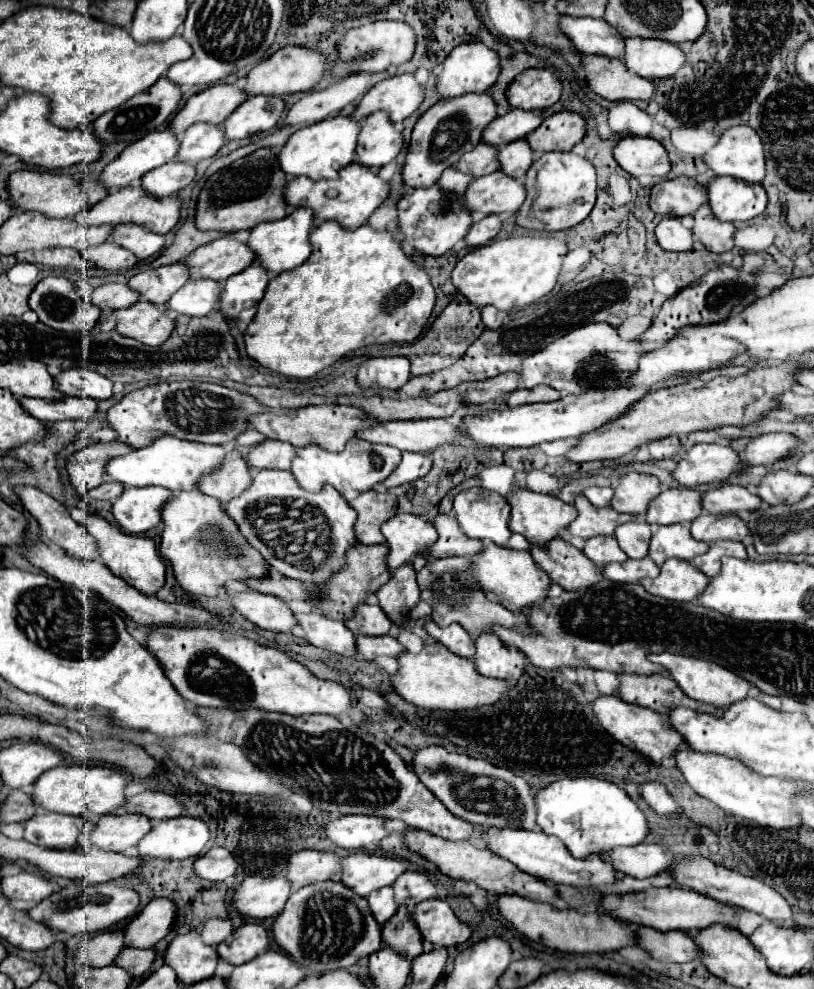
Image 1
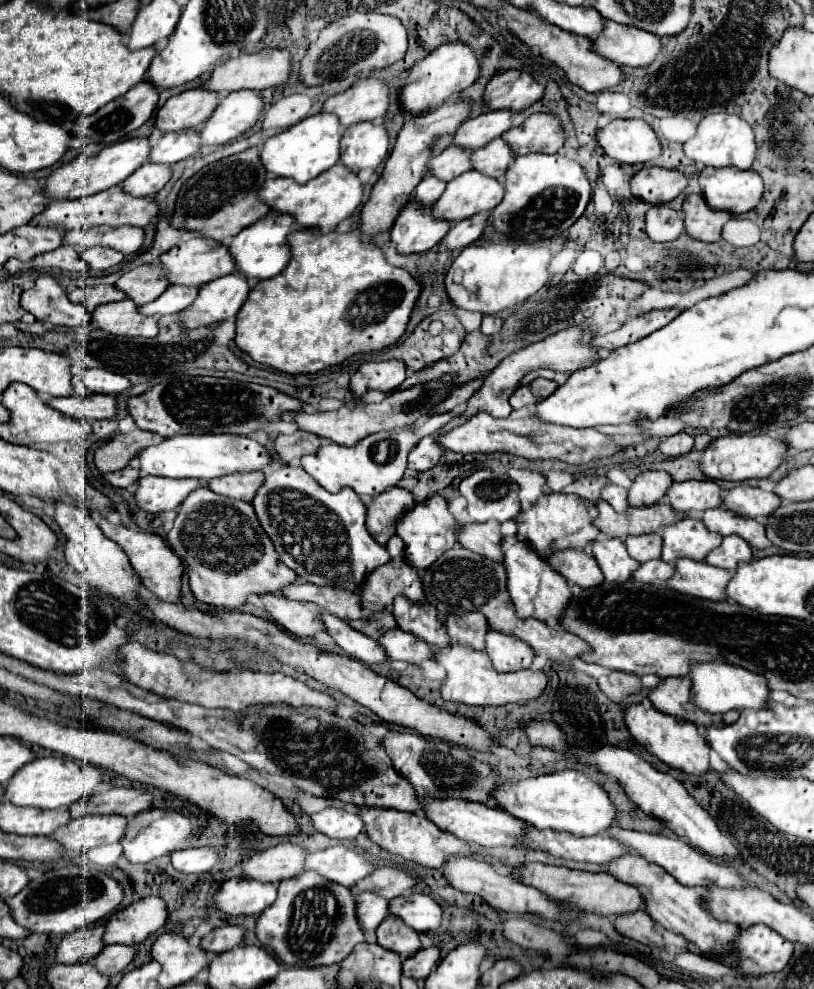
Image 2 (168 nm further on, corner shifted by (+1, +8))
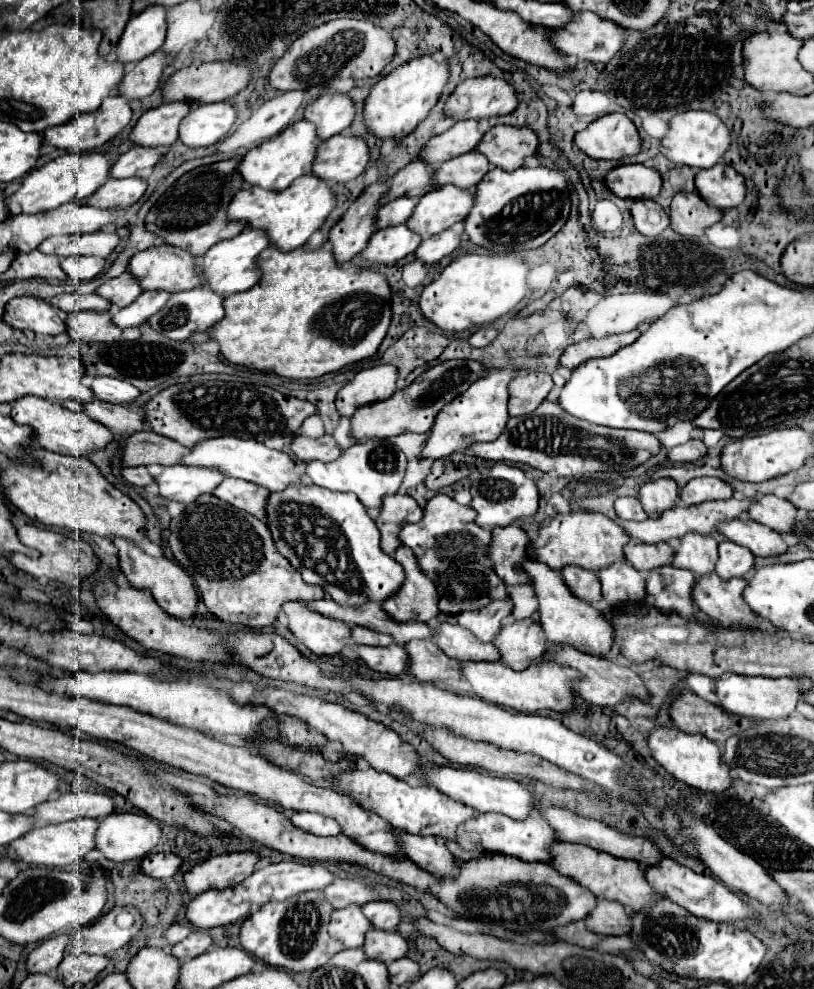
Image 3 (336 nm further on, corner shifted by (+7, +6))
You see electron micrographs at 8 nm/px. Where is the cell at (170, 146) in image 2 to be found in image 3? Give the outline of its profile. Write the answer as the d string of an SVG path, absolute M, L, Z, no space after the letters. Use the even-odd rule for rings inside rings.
M133 146L129 152L121 154L117 164L111 168L113 178L129 178L135 176L143 168L155 168L155 164L163 158L163 148L145 148Z

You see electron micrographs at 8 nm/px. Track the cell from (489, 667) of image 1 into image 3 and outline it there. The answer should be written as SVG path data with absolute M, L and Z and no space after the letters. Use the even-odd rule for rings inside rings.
M537 616L515 620L511 626L505 626L493 640L501 652L501 664L513 670L525 670L535 664L545 652L545 636L539 626Z

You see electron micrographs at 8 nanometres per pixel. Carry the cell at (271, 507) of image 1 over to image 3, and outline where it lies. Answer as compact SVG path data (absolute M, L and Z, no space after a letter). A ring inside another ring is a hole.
M309 482L289 484L289 488L269 494L265 518L277 552L301 572L307 584L321 586L339 604L383 602L405 580L401 564L381 552L379 530L353 494L333 492Z

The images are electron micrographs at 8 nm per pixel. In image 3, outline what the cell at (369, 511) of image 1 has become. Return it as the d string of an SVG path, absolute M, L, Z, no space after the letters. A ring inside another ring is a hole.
M391 494L385 496L381 514L375 520L379 532L381 532L381 550L387 554L393 554L399 542L399 530L405 522L419 522L423 516L419 504L411 496Z

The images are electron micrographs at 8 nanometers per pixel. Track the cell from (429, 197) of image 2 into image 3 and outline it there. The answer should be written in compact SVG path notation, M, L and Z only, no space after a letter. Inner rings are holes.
M401 196L397 200L387 202L381 212L379 212L379 228L387 228L387 226L397 226L397 224L405 224L409 220L409 216L413 214L413 208L417 206L417 200L409 198L409 196Z

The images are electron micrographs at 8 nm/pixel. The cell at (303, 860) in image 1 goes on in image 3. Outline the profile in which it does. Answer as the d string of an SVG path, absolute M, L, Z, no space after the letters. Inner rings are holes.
M233 852L213 856L197 864L191 872L185 874L185 884L191 894L201 894L209 888L233 888L241 884L255 866L261 862L261 856L255 852Z

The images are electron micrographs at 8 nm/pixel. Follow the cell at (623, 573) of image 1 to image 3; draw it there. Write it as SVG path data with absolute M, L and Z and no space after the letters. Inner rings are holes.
M661 566L657 570L647 572L645 588L649 600L653 598L653 604L669 614L677 612L685 618L697 616L699 610L693 606L691 600L691 588L695 582L695 574L689 570L679 570L673 566Z

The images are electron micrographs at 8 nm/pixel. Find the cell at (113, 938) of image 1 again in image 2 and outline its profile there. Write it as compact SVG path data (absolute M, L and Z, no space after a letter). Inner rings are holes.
M91 926L75 930L61 938L55 948L55 962L59 964L75 964L81 958L95 958L103 950L103 926Z

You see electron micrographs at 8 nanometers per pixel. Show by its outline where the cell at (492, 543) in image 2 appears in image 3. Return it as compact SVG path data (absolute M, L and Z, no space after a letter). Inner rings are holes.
M509 524L505 528L493 528L491 536L493 540L489 544L487 558L493 562L497 576L501 576L507 586L529 584L529 578L521 570L521 562L527 560L527 534L519 526Z

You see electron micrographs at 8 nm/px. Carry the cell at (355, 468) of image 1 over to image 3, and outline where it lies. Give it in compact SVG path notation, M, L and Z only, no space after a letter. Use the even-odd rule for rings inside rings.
M367 440L367 442L357 442L351 448L343 450L341 456L333 462L321 462L313 460L307 462L307 476L313 484L335 490L335 492L353 492L361 500L365 508L379 508L381 498L387 494L395 494L403 482L405 476L405 454L401 448L391 444L391 440Z

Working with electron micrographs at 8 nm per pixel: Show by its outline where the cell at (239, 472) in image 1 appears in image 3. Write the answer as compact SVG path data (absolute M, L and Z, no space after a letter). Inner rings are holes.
M225 478L213 494L229 504L233 504L239 510L245 510L259 520L265 520L265 502L269 496L267 488L261 488L259 484L249 484L247 480L237 478Z

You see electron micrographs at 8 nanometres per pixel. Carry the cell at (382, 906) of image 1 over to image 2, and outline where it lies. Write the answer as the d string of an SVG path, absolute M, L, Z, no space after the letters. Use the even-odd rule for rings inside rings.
M365 892L355 898L355 904L357 904L355 918L357 918L363 934L367 936L367 942L375 942L373 940L375 930L387 916L387 900L379 898L373 892Z

